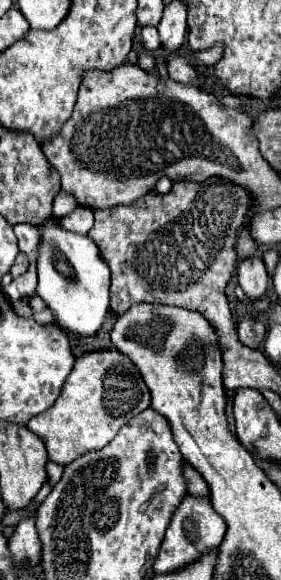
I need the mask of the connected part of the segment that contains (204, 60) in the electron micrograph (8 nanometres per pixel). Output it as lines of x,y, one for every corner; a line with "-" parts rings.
222,43
215,44
207,51
193,52
193,62
199,66
211,66
222,58
224,45

